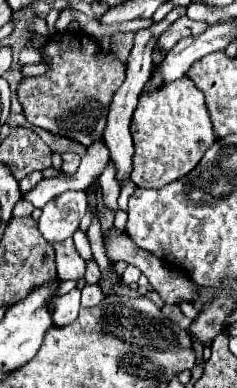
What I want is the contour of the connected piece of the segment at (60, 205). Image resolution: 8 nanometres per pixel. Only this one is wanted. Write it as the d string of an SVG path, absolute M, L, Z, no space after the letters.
M65 192L47 202L39 218L39 230L47 242L61 242L71 238L87 212L85 192Z

